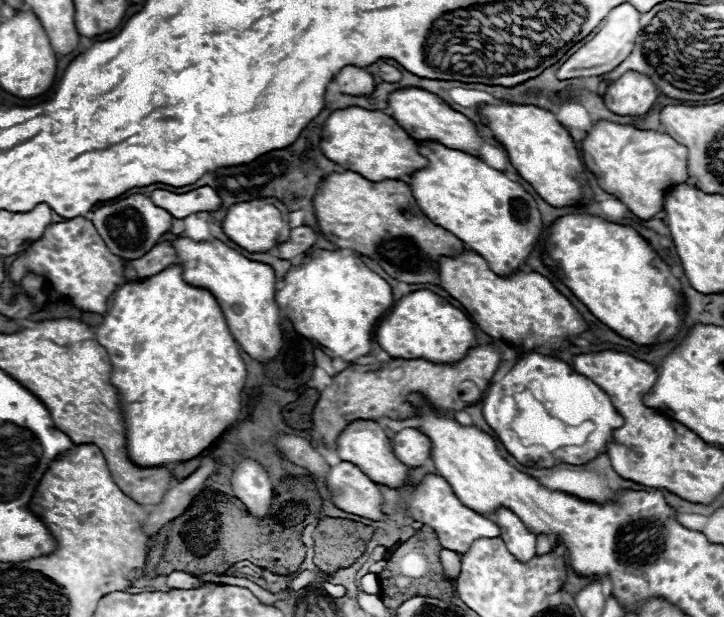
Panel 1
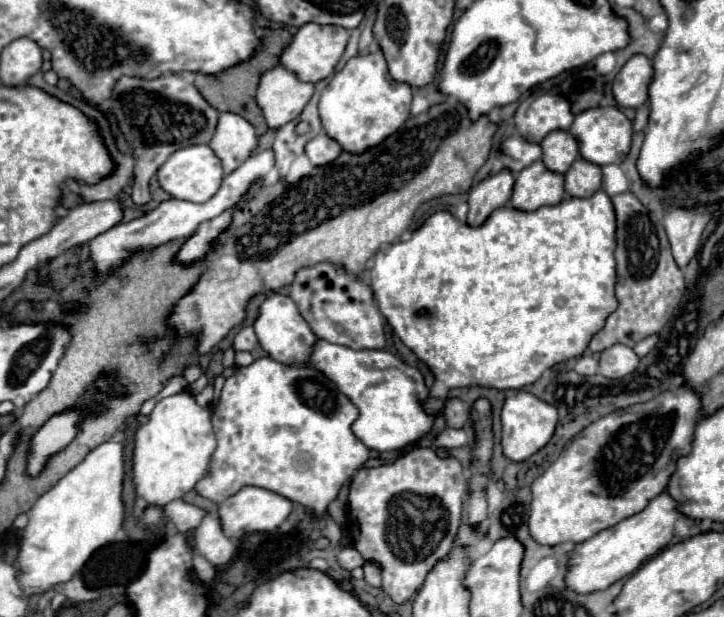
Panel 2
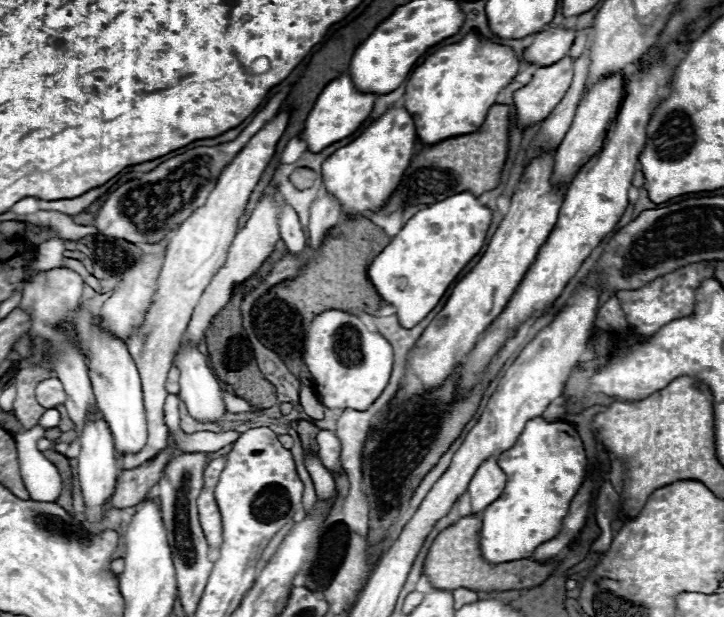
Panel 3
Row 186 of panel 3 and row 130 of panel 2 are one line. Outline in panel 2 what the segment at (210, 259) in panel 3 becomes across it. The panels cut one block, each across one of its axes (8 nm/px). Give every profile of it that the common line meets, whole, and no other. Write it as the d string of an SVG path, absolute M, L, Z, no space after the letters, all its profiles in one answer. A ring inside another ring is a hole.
M224 112L218 118L218 126L208 146L220 158L224 174L230 174L252 154L256 144L258 138L254 126L242 116Z

